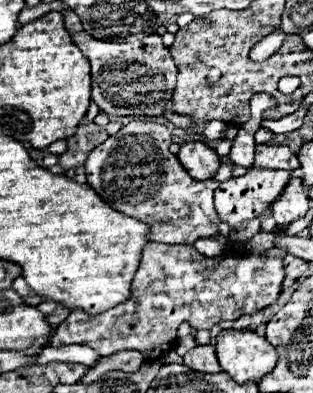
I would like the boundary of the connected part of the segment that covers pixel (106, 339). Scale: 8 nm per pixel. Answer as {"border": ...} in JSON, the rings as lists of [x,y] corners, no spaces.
{"border":[[[148,243],[142,249],[142,259],[132,281],[132,295],[128,299],[136,303],[136,311],[116,313],[110,309],[92,317],[82,313],[82,309],[74,309],[68,321],[54,333],[52,345],[80,343],[92,347],[100,357],[122,349],[136,349],[146,355],[148,361],[154,361],[174,347],[176,331],[184,321],[194,329],[212,329],[222,321],[234,321],[276,303],[284,277],[282,257],[226,251],[220,257],[208,259],[193,245]]]}

